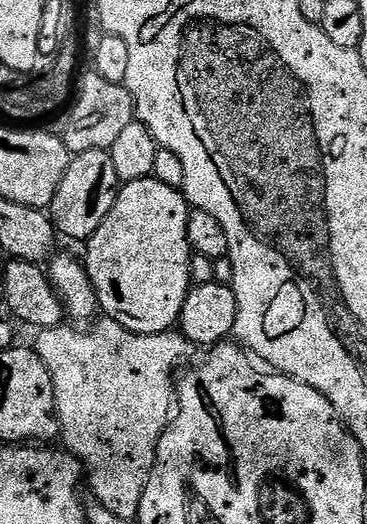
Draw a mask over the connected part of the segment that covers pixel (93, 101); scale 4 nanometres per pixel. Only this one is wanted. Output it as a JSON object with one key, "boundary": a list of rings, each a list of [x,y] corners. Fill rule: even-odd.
{"boundary":[[[92,70],[86,72],[86,76],[82,75],[76,85],[75,99],[68,109],[69,129],[63,132],[65,145],[73,154],[100,148],[110,149],[115,138],[119,138],[119,134],[123,134],[127,126],[135,123],[133,95],[129,93],[128,88],[124,84],[109,82],[107,78]]]}

